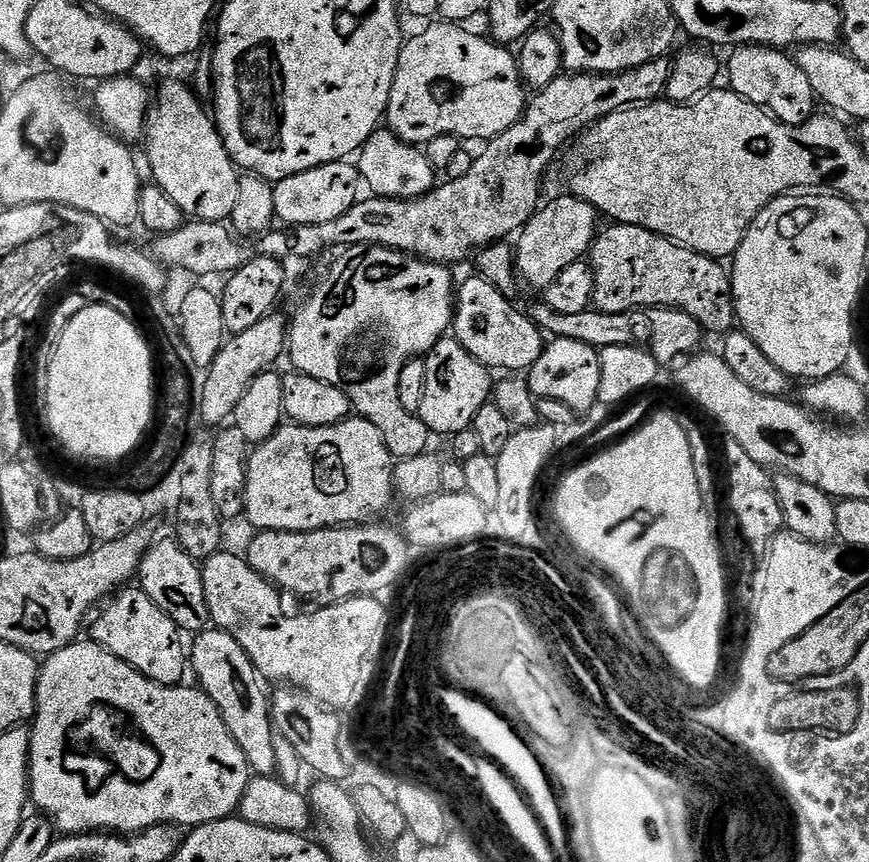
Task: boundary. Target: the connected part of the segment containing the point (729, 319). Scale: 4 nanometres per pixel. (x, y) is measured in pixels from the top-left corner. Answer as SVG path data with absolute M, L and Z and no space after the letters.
M613 223L597 235L590 263L594 270L593 305L601 312L631 312L634 308L677 308L698 321L705 333L733 331L737 323L732 277L719 259L704 256L655 232Z

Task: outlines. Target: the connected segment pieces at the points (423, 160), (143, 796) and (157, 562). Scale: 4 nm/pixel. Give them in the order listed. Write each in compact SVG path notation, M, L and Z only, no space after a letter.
M387 126L377 128L376 133L365 142L358 153L358 167L361 181L373 197L385 196L387 200L416 200L437 187L437 169L428 160L423 147L407 144Z
M84 639L51 653L45 659L48 661L40 664L40 677L36 683L36 711L30 724L32 745L28 759L28 787L31 803L37 804L40 807L37 809L55 824L57 833L64 836L135 834L144 832L147 828L156 828L160 824L183 826L191 830L199 824L235 817L242 802L242 794L246 794L250 769L246 754L242 754L242 750L238 750L238 742L230 738L230 730L226 730L226 722L222 722L218 706L214 706L214 702L199 687L162 686L134 670L134 666L122 662L122 658L110 654L110 650L106 650L101 644Z
M172 538L157 539L140 563L139 587L185 633L199 634L212 624L200 570L201 565L192 560L190 554L183 552Z

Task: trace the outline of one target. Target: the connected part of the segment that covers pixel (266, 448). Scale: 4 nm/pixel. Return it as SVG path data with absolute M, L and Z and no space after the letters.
M345 418L339 424L303 428L291 422L281 426L268 440L255 445L248 458L248 482L244 511L257 530L269 532L313 532L319 528L359 526L380 518L392 504L394 458L374 426L363 418Z

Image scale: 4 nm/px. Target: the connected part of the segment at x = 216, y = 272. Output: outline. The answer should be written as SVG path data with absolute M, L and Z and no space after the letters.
M192 220L185 222L174 233L157 235L150 247L151 255L169 269L181 268L184 272L193 272L196 276L227 277L251 260L253 249L247 248L245 241L227 223L214 220Z

